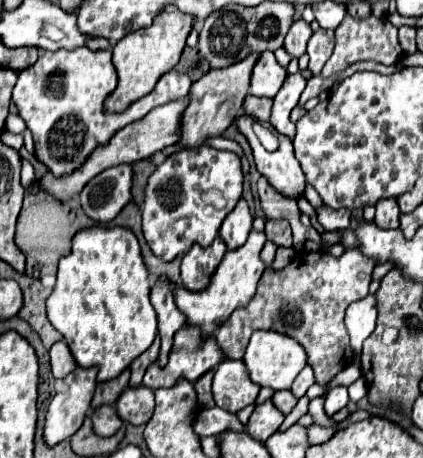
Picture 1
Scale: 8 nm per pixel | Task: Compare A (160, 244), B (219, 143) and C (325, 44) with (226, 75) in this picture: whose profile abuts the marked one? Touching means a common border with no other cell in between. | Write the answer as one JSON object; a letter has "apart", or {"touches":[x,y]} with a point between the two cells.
{"A":{"touches":[196,148]},"B":{"touches":[212,136]},"C":"apart"}

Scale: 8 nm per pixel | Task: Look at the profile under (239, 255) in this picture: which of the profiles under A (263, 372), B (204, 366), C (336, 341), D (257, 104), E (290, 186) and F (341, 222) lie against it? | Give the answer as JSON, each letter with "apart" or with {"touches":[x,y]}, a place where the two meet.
{"A":"apart","B":{"touches":[200,330]},"C":{"touches":[244,303]},"D":"apart","E":"apart","F":"apart"}

